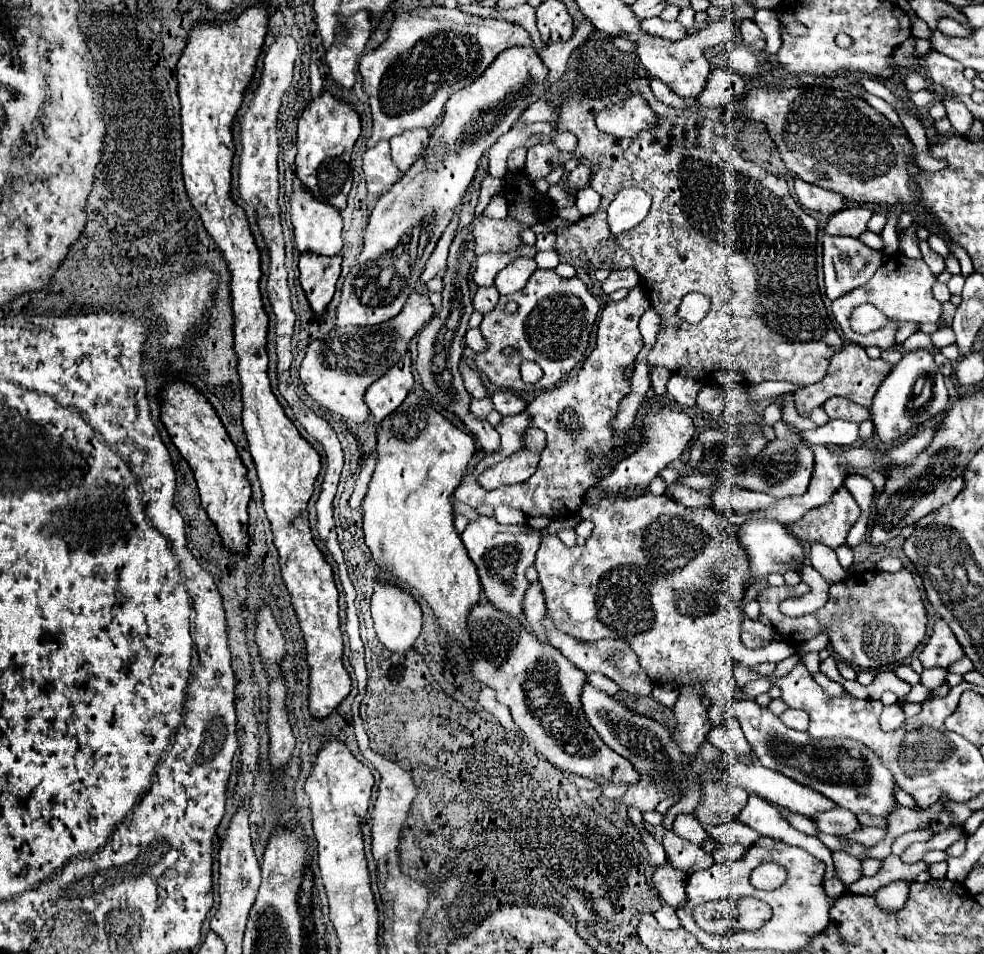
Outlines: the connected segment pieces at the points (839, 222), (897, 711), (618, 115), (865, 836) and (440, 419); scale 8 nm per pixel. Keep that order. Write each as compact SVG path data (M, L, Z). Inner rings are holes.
M849 207L837 215L833 215L827 225L827 235L843 235L843 237L859 237L867 229L867 221L871 211L865 207Z
M899 703L883 707L883 713L879 717L879 725L883 731L895 731L901 727L903 721L905 721L905 715L903 715L903 709Z
M637 93L625 97L623 101L611 107L605 107L595 117L595 125L599 131L615 137L629 137L629 139L639 137L641 131L653 129L657 121L659 121L657 115Z
M861 827L861 831L855 831L853 835L845 835L845 837L839 837L839 839L845 839L845 841L857 841L865 847L873 847L877 845L883 837L885 837L885 829L879 829L879 827Z
M413 391L407 395L405 403L381 421L377 431L377 467L369 483L367 497L361 505L363 509L363 531L365 543L371 549L373 561L387 573L393 583L417 591L433 609L437 623L451 637L457 639L465 649L469 649L471 639L467 633L467 615L471 605L479 603L481 585L479 575L469 559L465 545L453 525L453 505L451 495L461 483L465 469L475 453L473 437L455 425L451 425L443 415L439 415L425 399L419 399Z

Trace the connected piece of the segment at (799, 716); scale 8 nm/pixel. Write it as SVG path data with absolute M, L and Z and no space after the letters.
M787 709L779 719L783 723L787 723L787 727L797 729L797 731L807 731L807 725L809 725L807 713L805 711L797 711L797 709Z

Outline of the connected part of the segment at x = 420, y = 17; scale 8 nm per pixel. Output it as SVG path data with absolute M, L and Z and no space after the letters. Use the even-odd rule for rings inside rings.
M417 7L413 11L401 13L393 19L387 39L373 51L365 53L359 61L359 73L363 77L363 89L369 97L371 115L373 115L373 131L367 139L367 147L373 147L381 139L391 139L395 135L401 135L407 129L419 129L419 127L433 127L437 119L443 113L445 101L451 93L467 87L477 77L483 75L483 71L493 63L493 59L517 45L533 45L531 35L515 23L509 21L497 21L497 19L485 19L479 15L465 15L459 9L447 9L447 7Z

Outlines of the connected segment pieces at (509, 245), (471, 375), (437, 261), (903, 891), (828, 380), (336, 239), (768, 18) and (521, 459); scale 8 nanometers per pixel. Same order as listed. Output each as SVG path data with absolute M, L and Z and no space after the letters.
M511 215L505 221L497 219L475 219L471 223L471 233L475 241L475 253L489 253L489 251L513 251L521 245L519 231L527 225L515 221Z
M465 363L459 365L459 371L461 371L461 375L463 375L465 389L471 393L471 397L473 397L473 399L483 399L483 397L487 395L487 389L485 389L485 385L483 385L481 373L479 373L475 367L465 365Z
M459 209L455 211L453 221L449 223L449 227L447 227L445 233L443 233L443 237L439 239L439 243L437 243L437 247L435 247L435 251L433 251L433 255L431 255L431 259L427 261L425 271L421 273L421 283L423 283L423 285L427 285L435 275L439 275L439 273L445 269L449 245L451 245L451 241L453 241L453 233L455 233L455 227L457 227L457 219L459 219Z
M905 881L893 882L880 888L873 896L883 909L887 907L889 911L893 911L895 907L899 909L907 901L909 887L910 883Z
M853 343L845 345L845 349L839 351L831 359L829 371L827 371L827 375L819 383L809 385L809 389L801 389L801 391L795 393L797 413L801 417L809 417L809 413L815 407L821 407L829 397L847 397L849 401L853 401L853 403L869 409L871 401L873 401L873 395L877 393L877 387L881 385L881 379L885 379L885 375L889 375L891 369L893 369L893 365L887 363L887 361L883 361L883 359L869 359L863 347L857 347Z
M299 187L297 191L291 193L289 205L291 205L291 223L295 229L295 243L301 253L313 251L313 253L327 255L327 257L335 257L341 253L343 219L341 219L341 211L337 211L337 207L329 207L327 203L315 199L313 195L309 195L309 191L305 187Z
M756 12L755 23L759 26L767 39L767 53L777 53L781 47L780 23L775 12Z
M533 428L527 429L525 435L525 449L513 453L509 459L503 459L489 469L485 469L479 475L479 483L485 489L497 489L501 485L511 485L511 483L521 483L527 481L539 463L539 455L545 447L545 433Z

